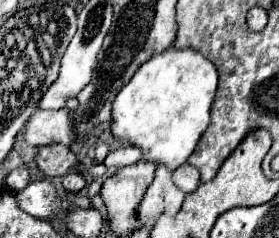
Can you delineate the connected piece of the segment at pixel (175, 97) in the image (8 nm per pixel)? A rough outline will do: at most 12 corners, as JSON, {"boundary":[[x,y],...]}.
{"boundary":[[170,46],[112,102],[110,134],[174,172],[210,122],[212,62]]}

